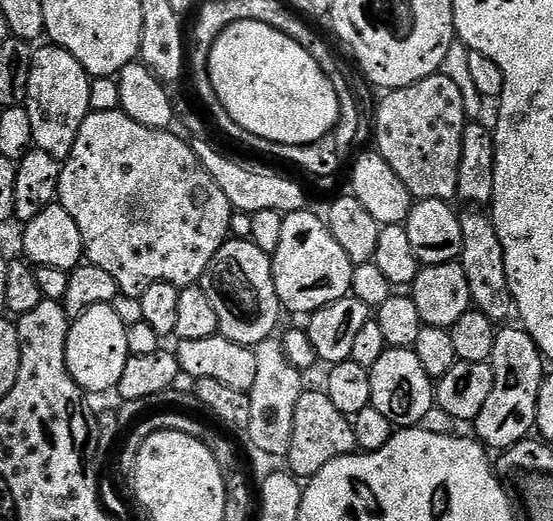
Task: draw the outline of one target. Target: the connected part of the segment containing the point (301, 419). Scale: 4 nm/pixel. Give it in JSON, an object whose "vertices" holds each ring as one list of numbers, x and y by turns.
{"vertices":[[303,391,300,402,296,402,296,418,292,418,292,442,288,453,288,461,290,460,289,471,298,478,315,476,317,472,324,470,324,466,328,466,328,462,332,462,341,456,349,456,357,448,358,443,356,442,351,417,340,414,340,410,336,410,336,406,332,406,332,398,328,398,325,391]]}

